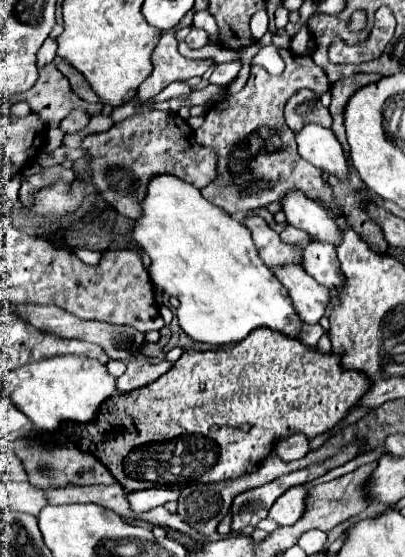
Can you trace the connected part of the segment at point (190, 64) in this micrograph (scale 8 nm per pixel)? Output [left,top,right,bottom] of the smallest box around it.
[138,32,212,102]

